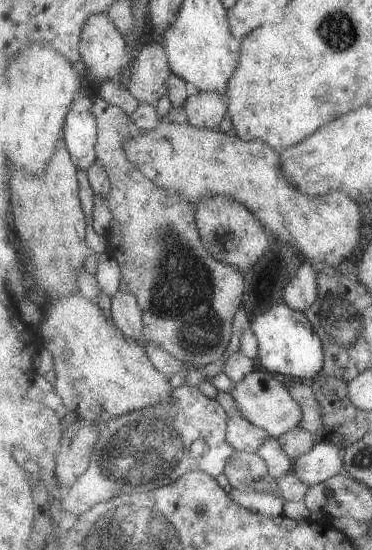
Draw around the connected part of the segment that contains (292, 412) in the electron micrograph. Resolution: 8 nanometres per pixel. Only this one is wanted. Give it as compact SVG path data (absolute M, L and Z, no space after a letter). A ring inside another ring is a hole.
M259 367L249 373L240 382L235 383L232 390L235 402L238 404L242 415L254 425L265 429L270 437L279 438L291 429L298 428L303 418L301 403L290 393L287 380L278 381L275 374Z

